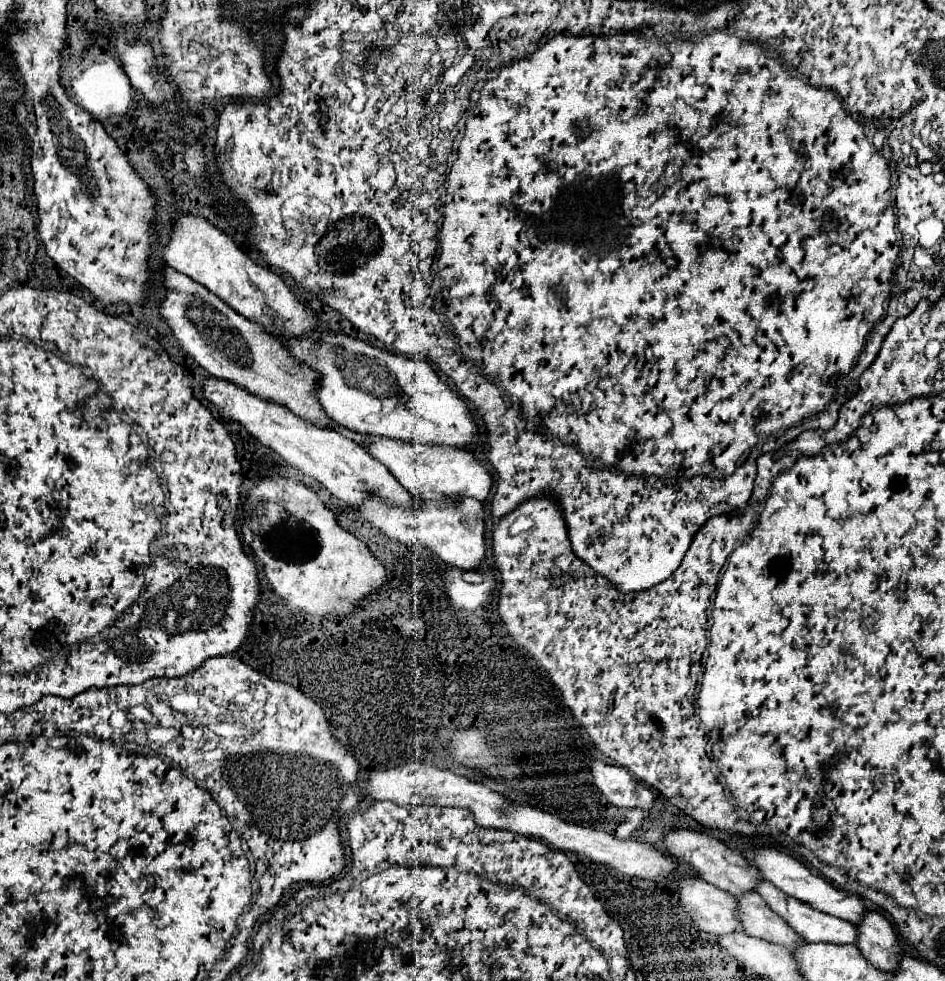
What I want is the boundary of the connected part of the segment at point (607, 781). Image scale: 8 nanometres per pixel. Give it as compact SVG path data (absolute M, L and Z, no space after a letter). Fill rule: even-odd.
M592 760L590 772L596 788L606 796L608 802L616 806L626 806L626 808L632 808L632 806L644 808L644 810L652 808L654 794L644 784L634 780L626 768Z

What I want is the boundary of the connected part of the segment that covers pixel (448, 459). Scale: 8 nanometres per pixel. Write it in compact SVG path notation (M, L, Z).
M366 434L364 450L382 462L392 476L416 498L446 498L446 496L472 496L476 500L486 500L490 494L492 478L470 452L454 446L424 446L414 442L396 442L394 438L382 438Z

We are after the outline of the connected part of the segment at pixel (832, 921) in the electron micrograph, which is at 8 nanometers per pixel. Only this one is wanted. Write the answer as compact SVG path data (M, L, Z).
M760 880L754 890L756 890L756 892L766 900L766 904L768 904L778 916L782 916L782 918L790 924L790 928L792 928L796 934L800 934L802 938L806 938L806 940L810 940L810 942L854 944L854 940L856 940L856 928L854 928L854 924L850 924L850 922L846 922L846 920L840 920L840 918L834 918L834 916L830 916L830 914L822 914L822 912L814 910L812 906L806 906L804 902L798 902L796 898L790 898L790 896L782 894L782 892L780 892L772 882L768 882L768 880Z

